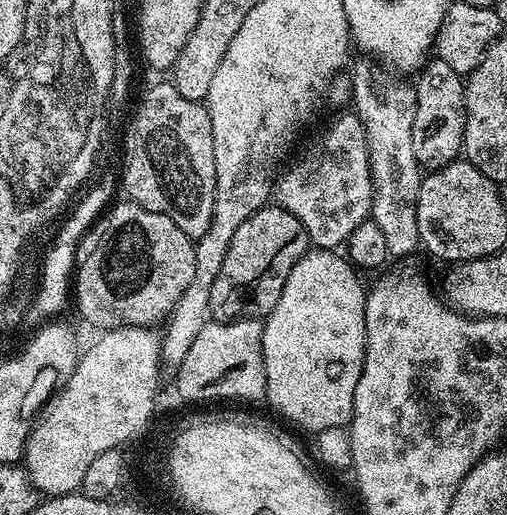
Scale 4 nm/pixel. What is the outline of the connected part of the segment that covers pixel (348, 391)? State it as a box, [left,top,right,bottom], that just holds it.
[263,248,366,431]

